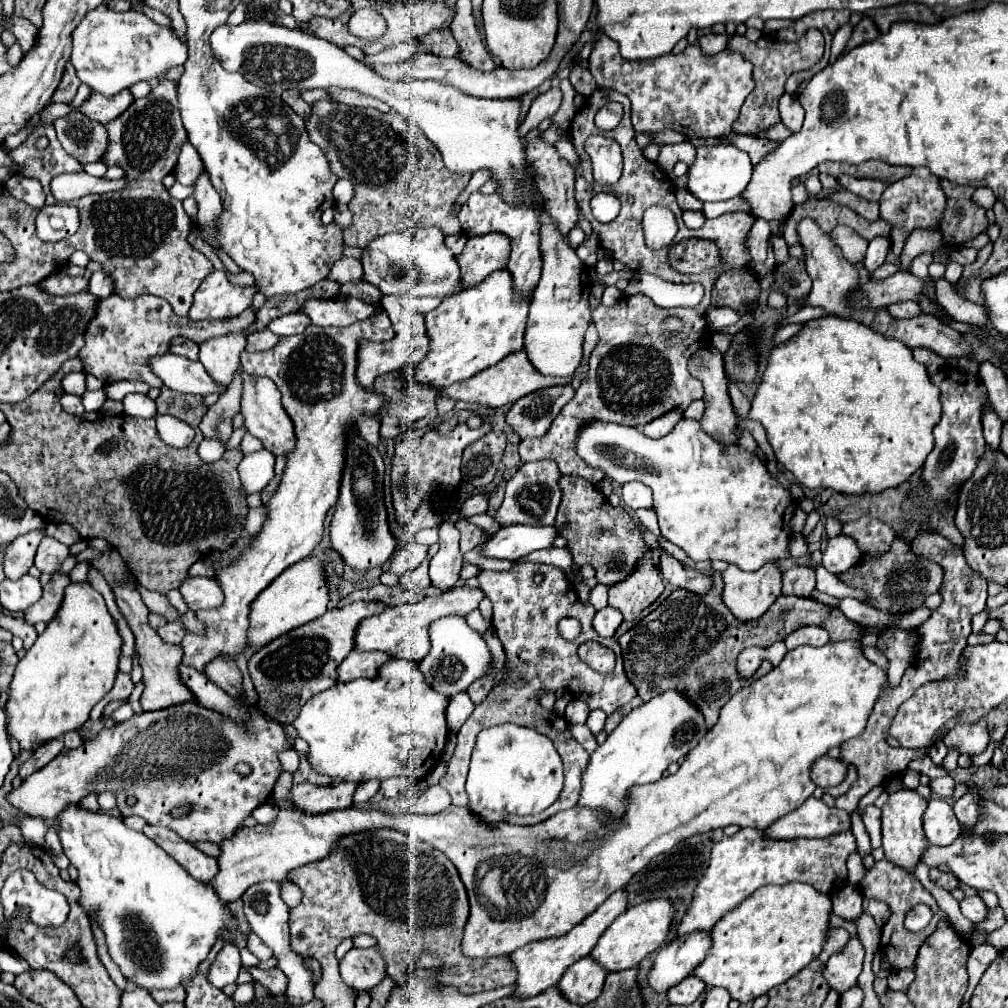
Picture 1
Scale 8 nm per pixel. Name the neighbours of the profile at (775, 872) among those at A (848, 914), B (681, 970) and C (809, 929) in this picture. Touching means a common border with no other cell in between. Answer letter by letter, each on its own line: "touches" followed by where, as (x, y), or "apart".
A: touches (838, 886)
B: touches (693, 931)
C: touches (771, 884)

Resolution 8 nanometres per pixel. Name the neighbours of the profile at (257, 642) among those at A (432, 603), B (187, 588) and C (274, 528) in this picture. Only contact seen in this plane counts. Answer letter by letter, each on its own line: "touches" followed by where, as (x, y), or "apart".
A: apart
B: apart
C: touches (260, 592)

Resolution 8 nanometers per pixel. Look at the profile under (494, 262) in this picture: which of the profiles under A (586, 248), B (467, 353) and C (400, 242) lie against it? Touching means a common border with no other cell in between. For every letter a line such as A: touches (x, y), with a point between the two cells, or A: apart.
A: apart
B: touches (486, 276)
C: touches (460, 272)

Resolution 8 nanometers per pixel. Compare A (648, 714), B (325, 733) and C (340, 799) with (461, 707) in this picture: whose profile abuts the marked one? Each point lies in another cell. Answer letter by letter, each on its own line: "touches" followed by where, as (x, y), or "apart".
A: apart
B: touches (445, 715)
C: apart

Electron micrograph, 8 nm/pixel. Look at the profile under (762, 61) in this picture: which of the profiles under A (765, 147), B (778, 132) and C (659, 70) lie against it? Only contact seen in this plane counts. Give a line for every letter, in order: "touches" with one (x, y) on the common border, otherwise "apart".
A: touches (745, 133)
B: touches (768, 128)
C: touches (752, 79)

